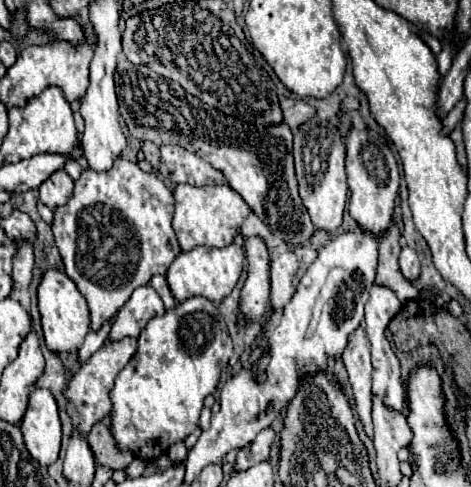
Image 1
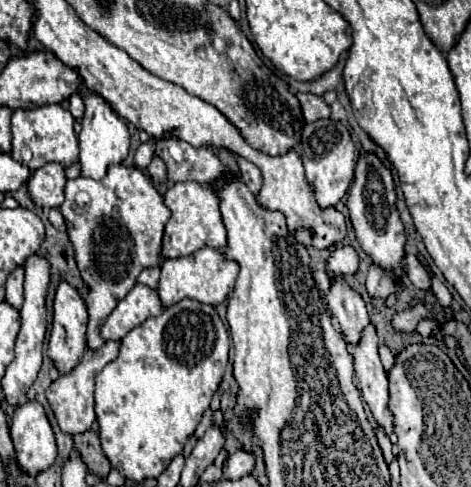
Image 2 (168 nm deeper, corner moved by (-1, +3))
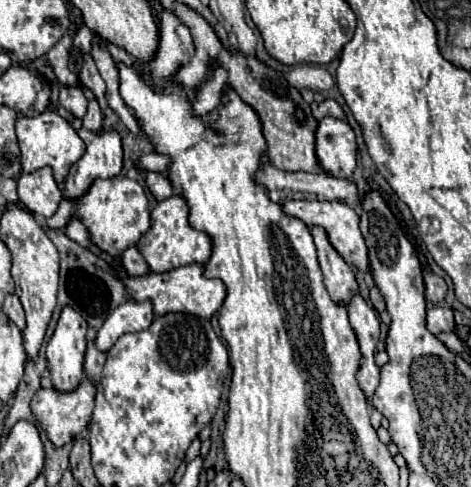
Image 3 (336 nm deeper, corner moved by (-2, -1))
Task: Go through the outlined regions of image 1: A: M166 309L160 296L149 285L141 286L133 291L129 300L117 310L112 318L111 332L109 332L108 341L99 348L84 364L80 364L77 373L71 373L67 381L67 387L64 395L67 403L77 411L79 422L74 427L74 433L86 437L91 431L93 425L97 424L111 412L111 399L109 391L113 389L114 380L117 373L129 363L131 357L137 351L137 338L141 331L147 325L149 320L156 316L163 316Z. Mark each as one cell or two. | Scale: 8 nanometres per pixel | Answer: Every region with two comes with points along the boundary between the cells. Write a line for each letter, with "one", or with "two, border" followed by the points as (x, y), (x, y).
A: two, border (136, 338), (126, 336), (108, 341)

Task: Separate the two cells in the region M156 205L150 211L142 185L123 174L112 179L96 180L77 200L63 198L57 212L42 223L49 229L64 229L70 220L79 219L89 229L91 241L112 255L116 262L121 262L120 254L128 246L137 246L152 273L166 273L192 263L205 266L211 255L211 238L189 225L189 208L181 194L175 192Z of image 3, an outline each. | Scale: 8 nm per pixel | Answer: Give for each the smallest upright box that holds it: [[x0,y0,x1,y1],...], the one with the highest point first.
[[42,174,151,262],[137,192,211,273]]

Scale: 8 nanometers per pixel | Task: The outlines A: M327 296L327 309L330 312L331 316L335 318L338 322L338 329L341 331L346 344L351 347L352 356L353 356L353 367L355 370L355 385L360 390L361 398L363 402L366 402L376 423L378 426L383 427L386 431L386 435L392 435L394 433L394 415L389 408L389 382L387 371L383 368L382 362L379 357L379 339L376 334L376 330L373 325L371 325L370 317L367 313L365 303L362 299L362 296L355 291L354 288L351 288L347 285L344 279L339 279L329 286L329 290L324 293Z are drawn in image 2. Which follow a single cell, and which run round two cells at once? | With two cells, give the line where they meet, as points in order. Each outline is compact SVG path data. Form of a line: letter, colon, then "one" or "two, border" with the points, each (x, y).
A: two, border (370, 325), (361, 333), (360, 340), (351, 348)

